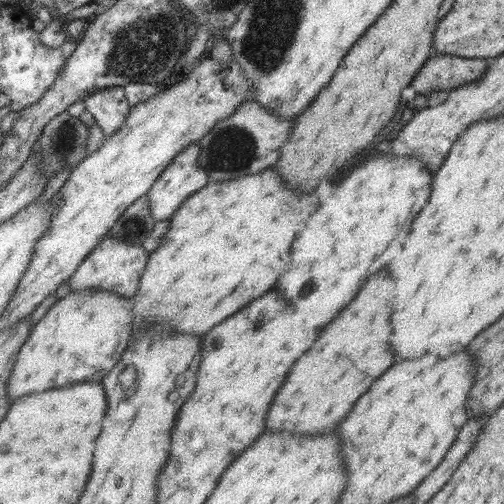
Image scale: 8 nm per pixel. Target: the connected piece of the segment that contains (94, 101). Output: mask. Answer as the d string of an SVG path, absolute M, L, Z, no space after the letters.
M122 87L101 88L95 92L87 92L87 96L79 101L83 101L83 110L93 116L105 138L115 134L121 127L130 108Z

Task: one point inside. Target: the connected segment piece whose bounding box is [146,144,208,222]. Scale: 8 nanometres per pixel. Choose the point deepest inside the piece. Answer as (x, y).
(182, 177)

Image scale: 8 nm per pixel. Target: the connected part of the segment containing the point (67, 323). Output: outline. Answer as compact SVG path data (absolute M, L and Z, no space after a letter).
M91 290L91 292L81 292L81 294L69 292L57 299L38 323L31 326L29 335L21 345L11 367L9 379L7 379L5 392L9 400L21 398L31 392L63 388L74 383L85 382L85 380L91 380L91 382L101 380L120 359L133 329L131 302L125 296L105 292L105 290Z

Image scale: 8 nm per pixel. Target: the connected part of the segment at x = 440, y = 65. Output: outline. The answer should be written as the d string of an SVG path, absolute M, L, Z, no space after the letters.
M433 54L427 64L417 72L411 86L419 94L439 90L451 90L459 88L463 84L469 84L477 80L487 70L488 59L455 58L455 56L439 56Z

